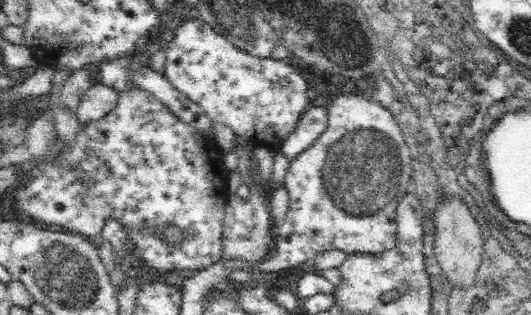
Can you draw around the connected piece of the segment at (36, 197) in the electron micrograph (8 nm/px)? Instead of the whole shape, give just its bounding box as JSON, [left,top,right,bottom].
[16,87,232,271]

